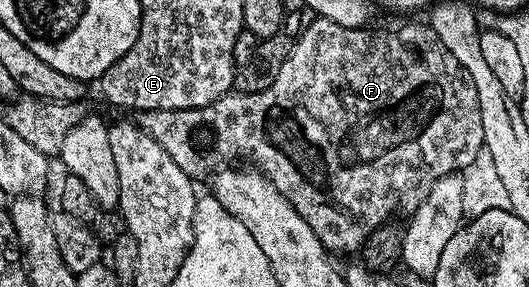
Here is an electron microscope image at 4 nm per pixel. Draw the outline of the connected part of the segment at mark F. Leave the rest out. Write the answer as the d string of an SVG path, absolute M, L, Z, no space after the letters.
M313 18L310 21L302 30L301 37L294 42L293 49L290 52L288 50L279 68L279 74L275 75L275 80L265 90L259 90L257 93L226 94L202 108L138 112L135 122L147 134L151 134L151 138L155 138L155 142L159 142L159 146L163 146L167 154L171 154L171 162L175 162L175 166L179 166L179 170L186 172L190 178L205 175L208 177L214 170L230 162L240 161L237 159L242 156L245 159L242 161L248 162L256 171L262 172L273 183L275 190L279 190L279 194L283 194L283 198L291 202L299 218L303 218L303 222L307 222L307 226L315 230L324 248L330 253L353 252L356 248L358 251L366 238L381 224L390 223L396 212L413 213L436 180L460 173L482 152L485 139L479 98L475 94L475 82L467 74L467 70L463 70L463 66L454 58L451 50L447 50L447 46L439 42L428 23L405 24L394 32L369 32L368 27L348 28L339 26L339 22L320 18Z

